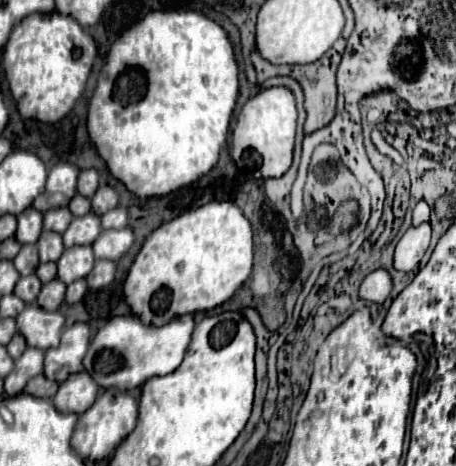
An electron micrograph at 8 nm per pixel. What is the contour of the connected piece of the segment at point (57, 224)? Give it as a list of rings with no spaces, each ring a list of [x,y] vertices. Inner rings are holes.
[[[69,207],[51,209],[51,211],[47,211],[43,217],[45,217],[43,227],[45,227],[47,231],[55,231],[55,233],[63,233],[63,231],[69,227],[71,219],[73,219],[73,215],[71,215]]]

